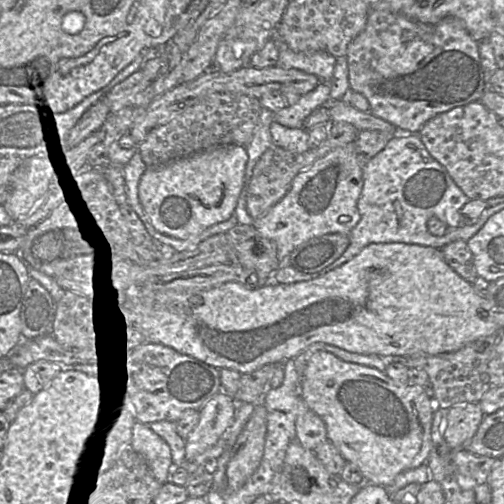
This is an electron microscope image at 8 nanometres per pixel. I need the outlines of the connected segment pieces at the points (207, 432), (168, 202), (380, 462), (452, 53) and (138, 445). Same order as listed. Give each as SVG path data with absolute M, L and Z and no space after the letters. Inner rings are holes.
M221 391L199 410L196 427L185 439L185 459L192 465L197 456L213 446L234 422L238 404L234 398Z
M228 144L160 166L150 166L140 180L140 201L152 225L160 233L178 239L196 236L235 213L245 182L247 163L246 147Z
M325 350L317 351L309 358L300 383L301 398L325 422L328 441L347 462L360 468L368 483L389 486L399 473L426 463L431 451L436 406L423 387L395 381L376 368L343 361Z
M373 9L365 28L349 44L346 57L351 91L364 95L370 104L370 112L394 125L400 133L418 133L436 115L480 101L486 90L479 42L454 17L445 17L436 24L425 24L390 9Z
M134 421L130 445L145 459L158 482L169 481L173 468L171 450L160 436L148 425Z

